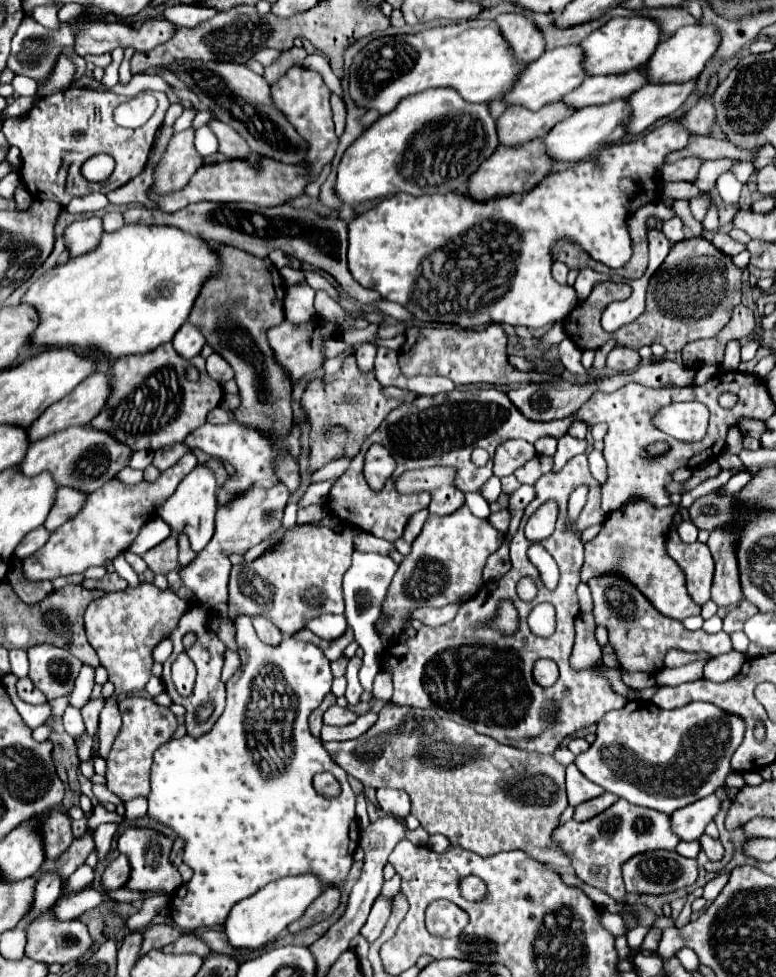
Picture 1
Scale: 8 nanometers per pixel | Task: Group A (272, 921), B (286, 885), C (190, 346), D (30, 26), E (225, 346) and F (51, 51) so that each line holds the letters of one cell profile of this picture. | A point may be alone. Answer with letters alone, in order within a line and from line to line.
A B
C
D F
E

